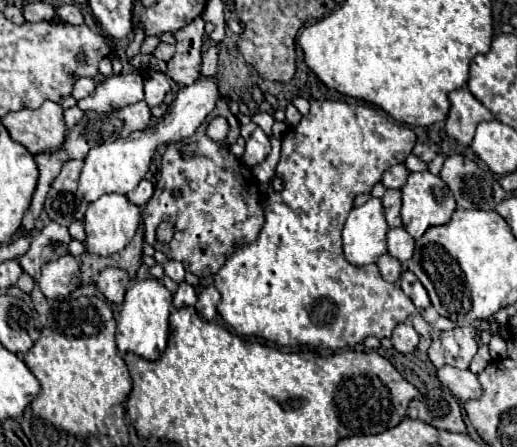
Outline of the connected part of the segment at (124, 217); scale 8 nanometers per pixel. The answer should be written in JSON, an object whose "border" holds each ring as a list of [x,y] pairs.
{"border":[[[105,194],[99,200],[91,202],[85,212],[87,252],[99,254],[99,256],[109,256],[109,254],[123,250],[131,242],[131,238],[141,222],[141,212],[143,212],[143,208],[135,208],[135,204],[131,204],[127,200],[127,196],[123,196],[123,194]]]}

